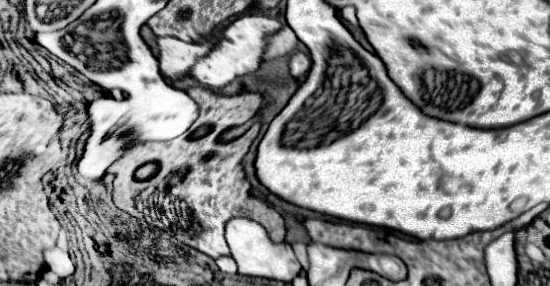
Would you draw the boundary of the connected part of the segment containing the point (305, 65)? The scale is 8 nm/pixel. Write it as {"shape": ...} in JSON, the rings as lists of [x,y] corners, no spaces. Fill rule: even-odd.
{"shape":[[[296,52],[296,54],[290,56],[288,68],[290,68],[290,76],[292,76],[292,78],[300,78],[300,76],[304,76],[304,74],[308,72],[310,62],[308,62],[308,58],[306,58],[302,52]]]}

